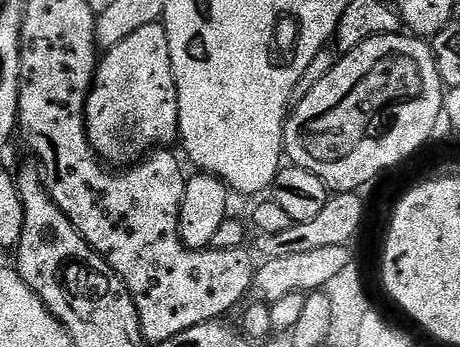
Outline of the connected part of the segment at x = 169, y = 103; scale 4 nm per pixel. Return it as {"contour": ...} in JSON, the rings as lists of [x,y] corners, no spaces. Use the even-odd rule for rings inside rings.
{"contour":[[[158,22],[151,26],[143,26],[143,30],[135,30],[131,38],[123,38],[119,46],[108,49],[100,57],[97,74],[93,77],[93,88],[89,91],[89,97],[85,100],[85,133],[89,139],[89,147],[92,148],[94,156],[100,158],[109,166],[132,166],[142,159],[146,154],[160,149],[178,139],[177,123],[179,122],[179,106],[177,105],[177,83],[173,77],[173,67],[171,66],[171,50],[167,42],[164,23]]]}

